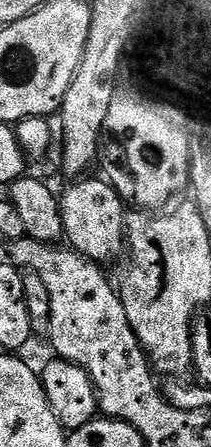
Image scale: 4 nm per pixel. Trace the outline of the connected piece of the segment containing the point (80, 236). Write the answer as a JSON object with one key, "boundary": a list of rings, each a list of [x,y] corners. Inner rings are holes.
{"boundary":[[[83,177],[81,180],[74,180],[66,191],[61,191],[60,201],[62,204],[62,224],[65,230],[65,241],[69,243],[78,253],[83,254],[85,258],[90,258],[93,262],[106,264],[109,258],[114,258],[123,253],[124,243],[126,241],[126,219],[127,203],[123,202],[122,197],[114,191],[114,187],[101,177],[90,178]]]}

